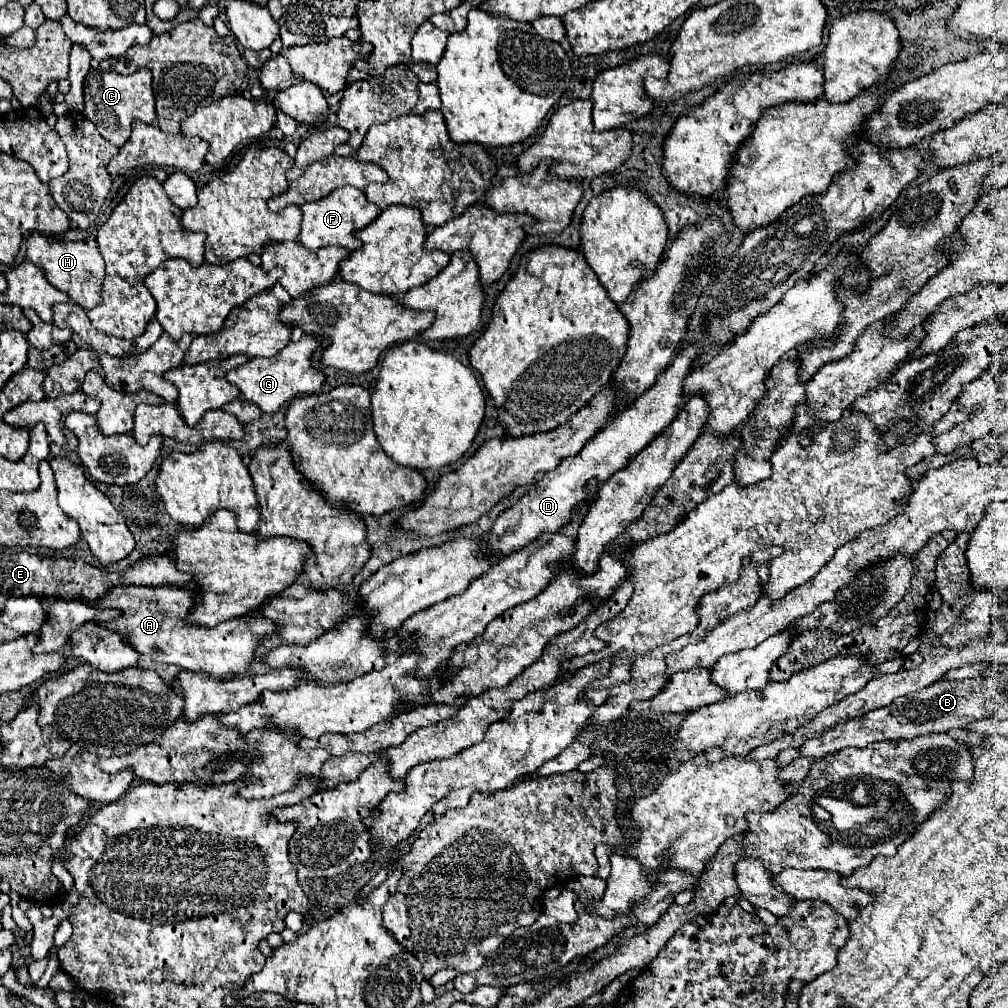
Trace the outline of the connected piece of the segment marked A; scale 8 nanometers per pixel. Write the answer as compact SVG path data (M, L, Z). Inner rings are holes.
M116 586L116 588L110 588L110 592L106 592L106 596L96 600L94 606L98 606L98 608L120 608L122 610L122 616L118 616L118 620L106 622L106 628L110 628L112 632L118 632L120 636L126 636L126 640L130 640L130 646L138 654L150 656L156 662L176 664L184 670L206 672L212 678L230 678L230 676L242 674L252 664L252 654L260 646L262 638L272 634L276 630L276 626L270 620L256 618L256 616L232 618L232 620L222 622L214 628L192 626L186 622L186 614L196 600L198 600L198 596L192 590L188 590L188 586Z

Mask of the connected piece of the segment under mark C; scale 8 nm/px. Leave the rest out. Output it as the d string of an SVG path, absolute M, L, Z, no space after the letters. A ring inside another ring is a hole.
M140 68L130 76L120 76L116 72L90 70L84 80L84 102L86 102L86 118L94 122L96 130L114 146L122 148L122 144L130 138L132 120L154 122L154 94L152 94L152 76L148 68Z

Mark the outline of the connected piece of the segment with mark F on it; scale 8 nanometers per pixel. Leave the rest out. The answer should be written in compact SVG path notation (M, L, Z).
M342 186L318 202L306 202L304 206L300 206L300 210L304 218L302 218L302 232L298 240L310 250L316 250L328 244L340 244L350 252L361 248L362 242L354 236L354 232L366 228L380 214L378 206L368 202L364 192L354 186Z

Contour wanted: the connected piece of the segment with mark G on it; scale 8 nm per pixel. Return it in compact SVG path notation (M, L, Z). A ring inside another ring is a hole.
M302 336L298 342L290 342L284 346L278 354L270 358L252 358L246 364L230 370L226 378L236 384L242 392L242 396L248 402L254 402L260 406L262 412L274 414L282 408L282 404L294 400L296 396L314 394L322 390L322 384L326 380L324 372L314 366L314 352L320 348L322 340L314 336Z

